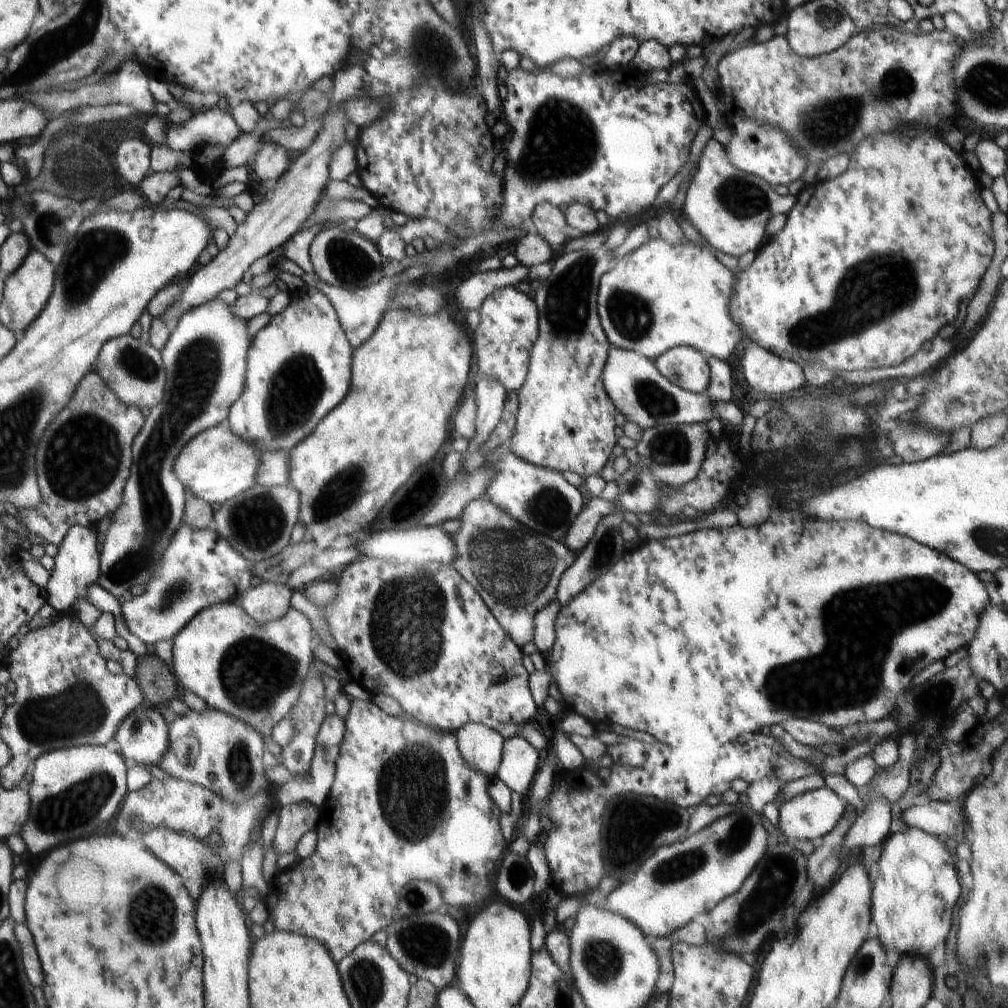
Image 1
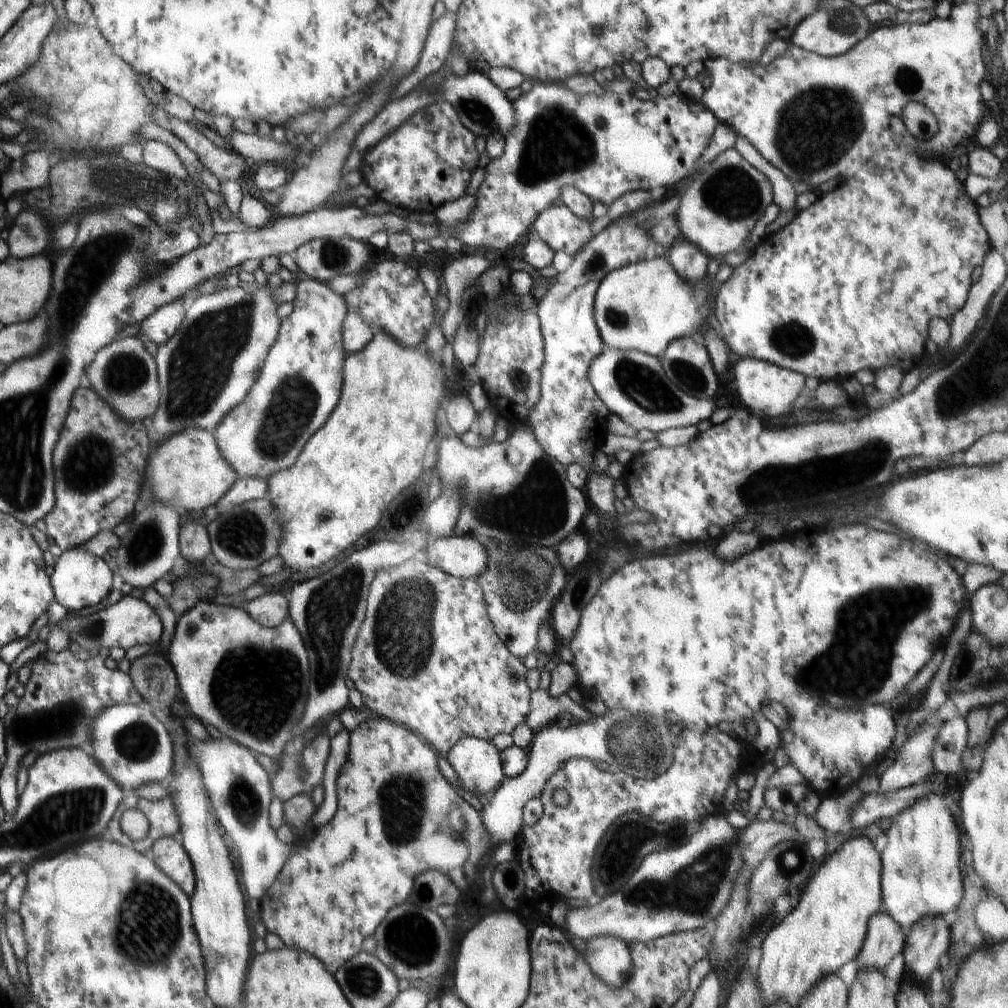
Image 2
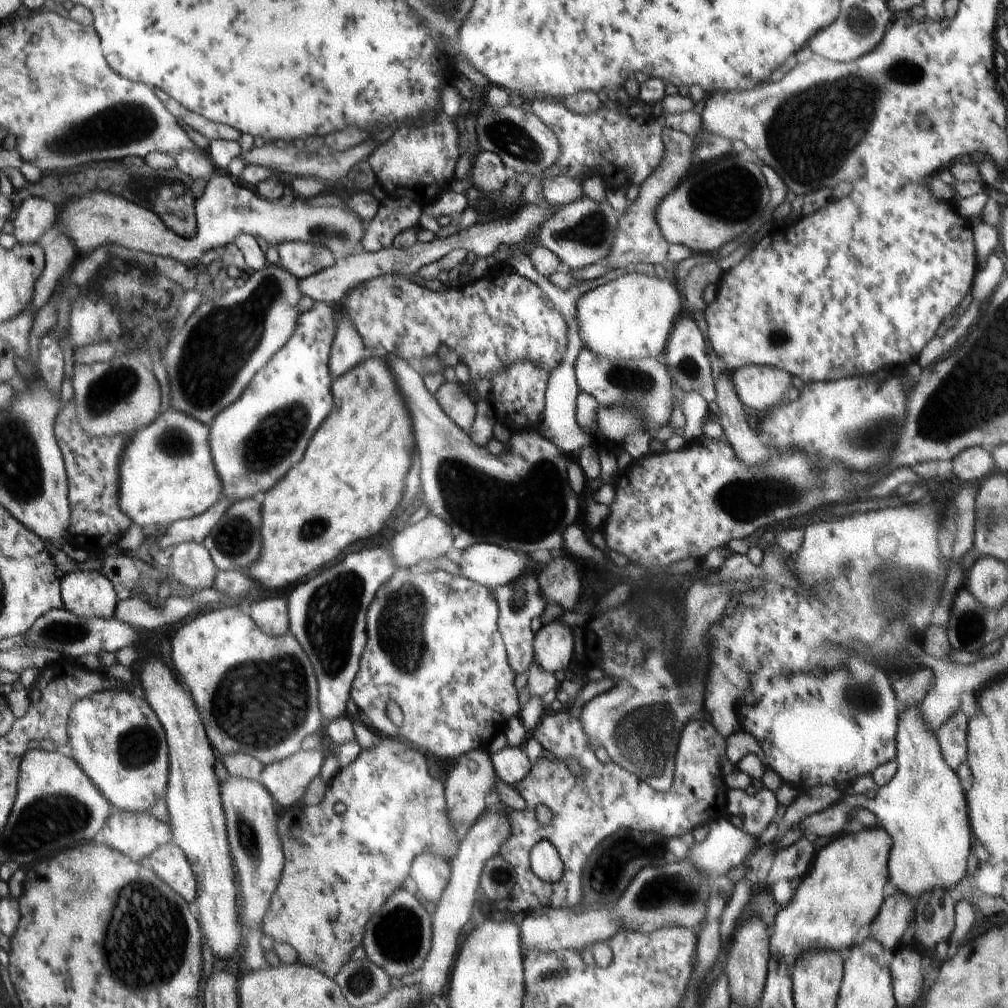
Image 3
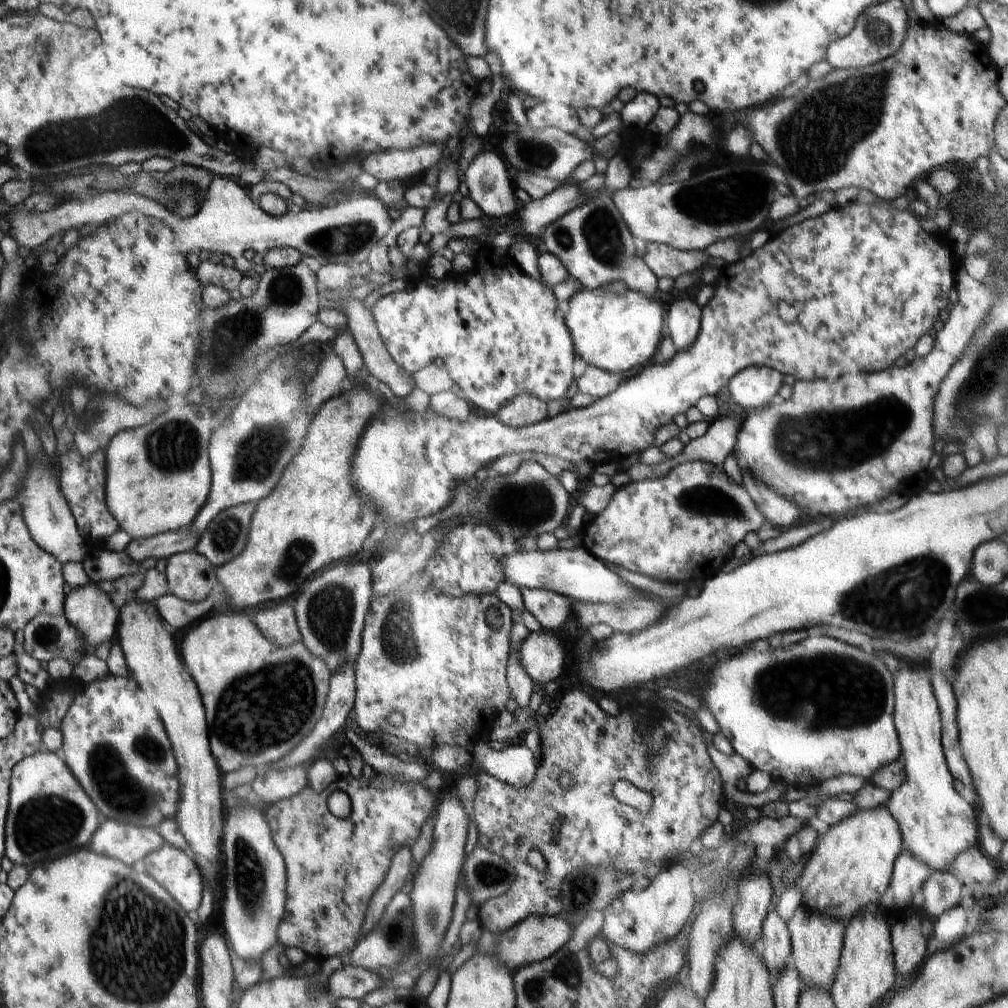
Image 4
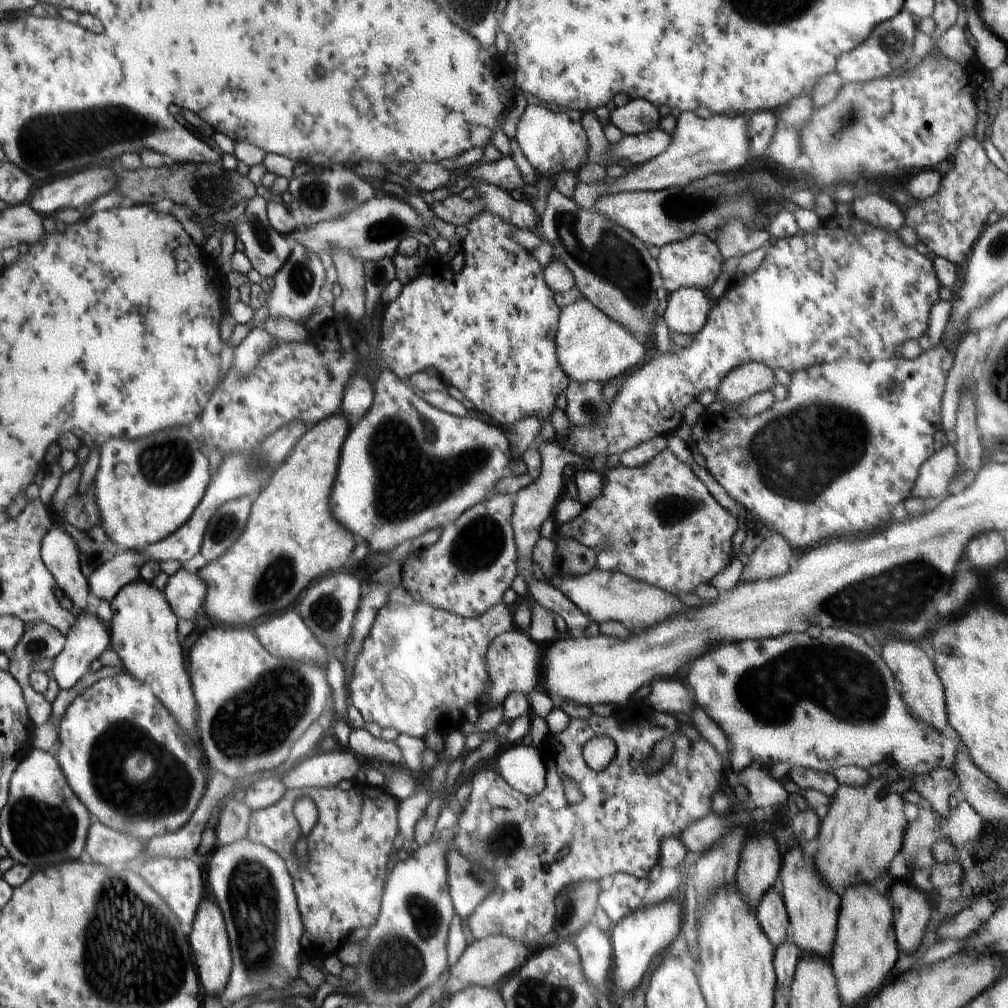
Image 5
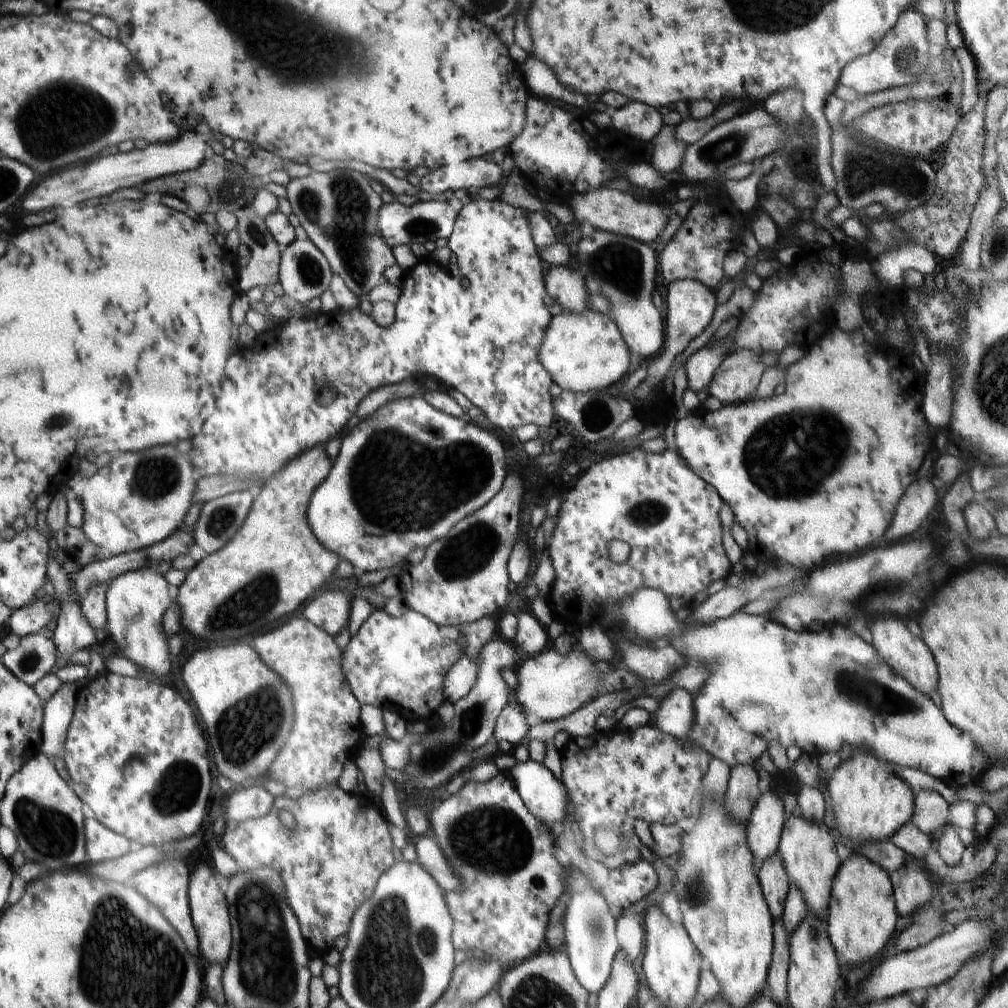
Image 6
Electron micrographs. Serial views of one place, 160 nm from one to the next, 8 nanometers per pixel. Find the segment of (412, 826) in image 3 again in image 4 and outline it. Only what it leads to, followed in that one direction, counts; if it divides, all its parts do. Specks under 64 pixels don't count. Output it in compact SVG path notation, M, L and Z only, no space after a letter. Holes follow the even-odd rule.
M375 773L372 777L366 778L362 775L361 778L353 778L348 775L340 776L332 784L329 784L323 791L315 791L310 785L306 785L299 793L296 793L293 797L288 797L287 799L273 802L269 807L263 811L265 815L266 822L269 825L269 829L273 833L274 842L277 845L277 849L281 851L281 854L285 859L286 868L290 868L290 888L287 888L287 898L288 892L290 892L290 904L286 904L286 908L290 908L290 918L286 918L286 924L284 920L282 926L279 927L279 939L281 940L282 946L290 946L294 948L300 948L303 950L308 957L322 962L328 959L338 952L345 953L346 955L354 948L354 945L360 940L360 928L364 923L365 912L368 906L368 902L374 890L382 884L388 868L390 868L390 862L392 862L392 856L394 852L400 848L400 846L406 845L411 847L414 841L418 838L419 828L426 822L426 819L430 816L434 816L436 812L436 800L435 795L427 788L426 785L422 783L409 783L406 781L400 781L391 776L386 776L385 774ZM334 790L341 790L345 792L350 797L350 802L352 803L352 812L348 815L348 818L336 818L333 814L330 814L328 810L328 796L334 792Z

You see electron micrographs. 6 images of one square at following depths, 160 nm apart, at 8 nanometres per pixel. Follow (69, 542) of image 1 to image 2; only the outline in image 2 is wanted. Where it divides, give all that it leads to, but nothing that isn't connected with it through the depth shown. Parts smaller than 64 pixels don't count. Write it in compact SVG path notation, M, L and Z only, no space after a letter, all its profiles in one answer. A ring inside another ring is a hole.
M68 549L56 558L54 565L53 587L60 606L67 608L68 612L84 613L104 605L114 585L111 564L102 557Z

